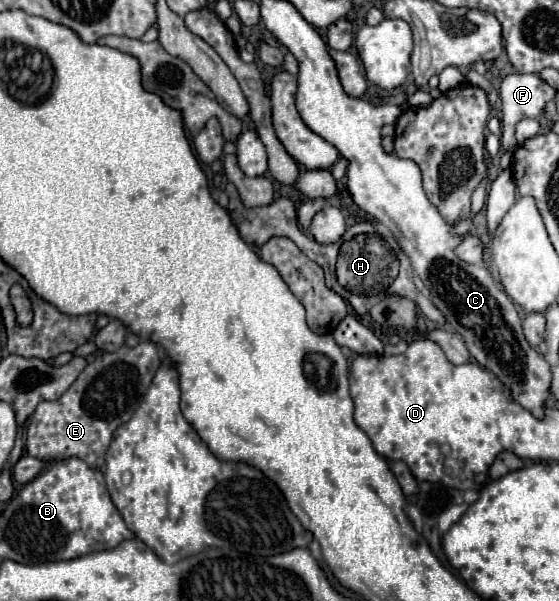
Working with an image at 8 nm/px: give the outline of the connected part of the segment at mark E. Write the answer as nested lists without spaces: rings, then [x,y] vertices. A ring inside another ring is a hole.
[[[141,341],[137,347],[123,345],[115,353],[105,353],[91,361],[57,401],[37,405],[27,429],[27,455],[47,463],[79,457],[91,467],[101,467],[95,461],[105,455],[113,431],[133,417],[157,367],[159,355],[151,341]]]

